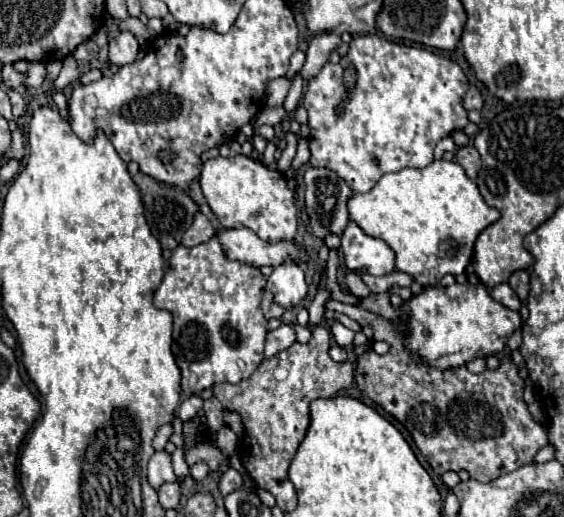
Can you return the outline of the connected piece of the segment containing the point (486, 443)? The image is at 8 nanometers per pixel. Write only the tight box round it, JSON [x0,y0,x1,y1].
[355,347,547,483]

